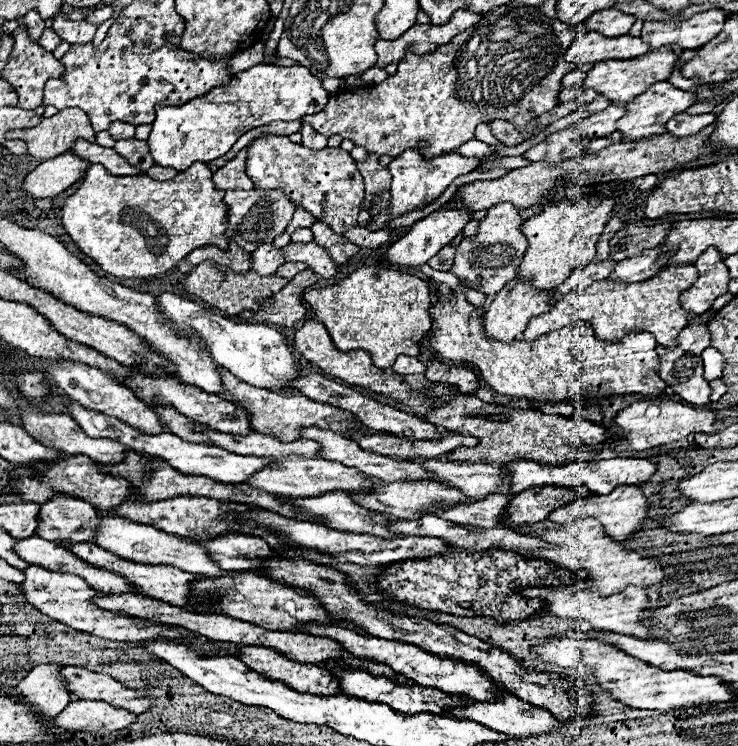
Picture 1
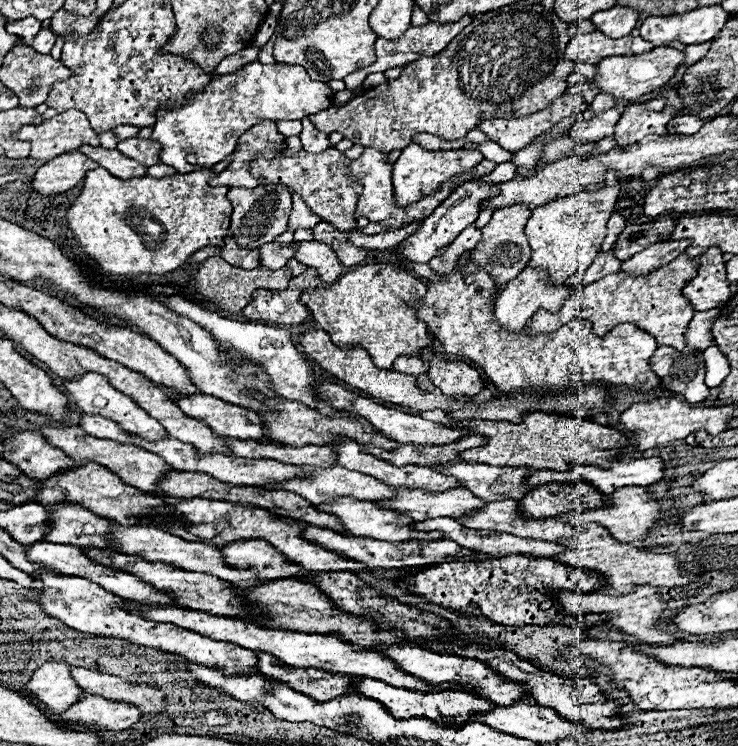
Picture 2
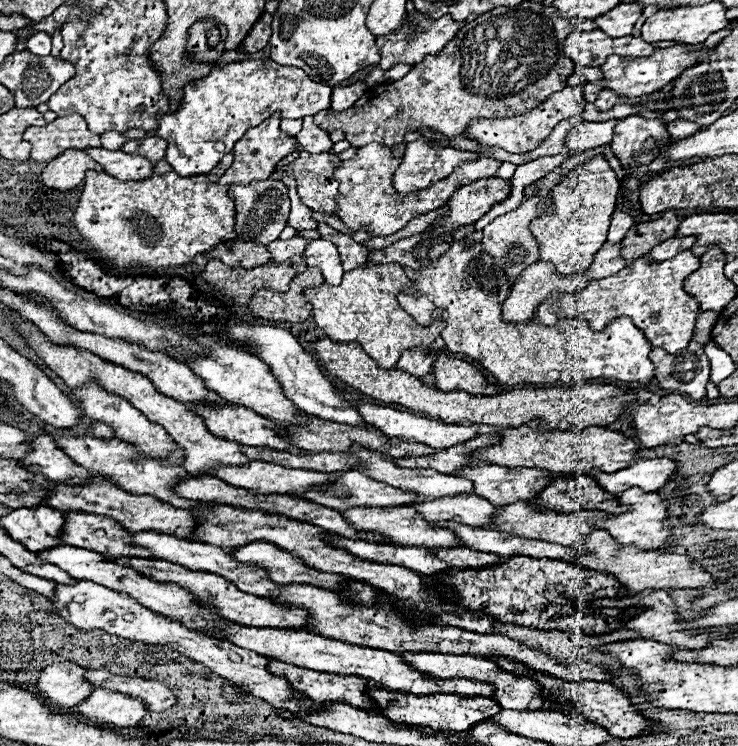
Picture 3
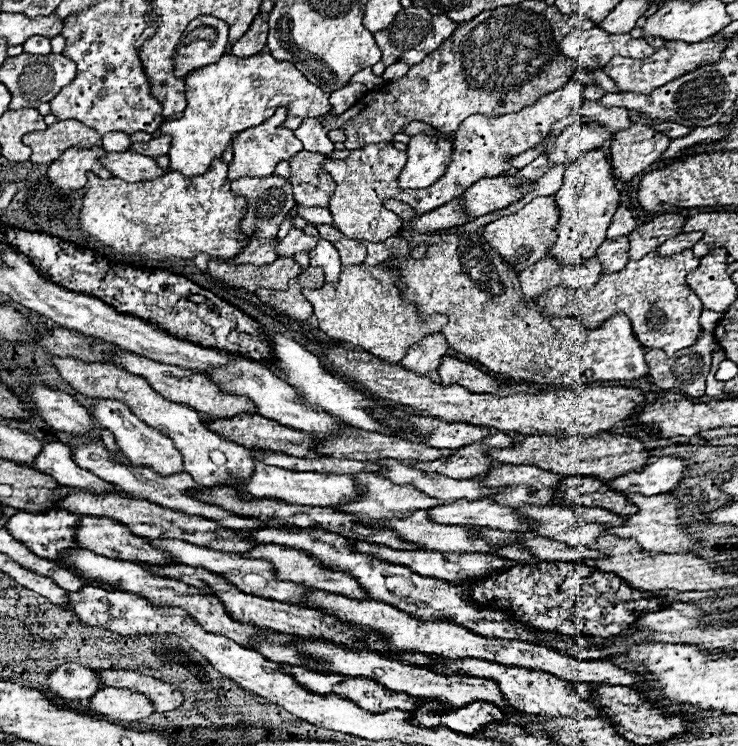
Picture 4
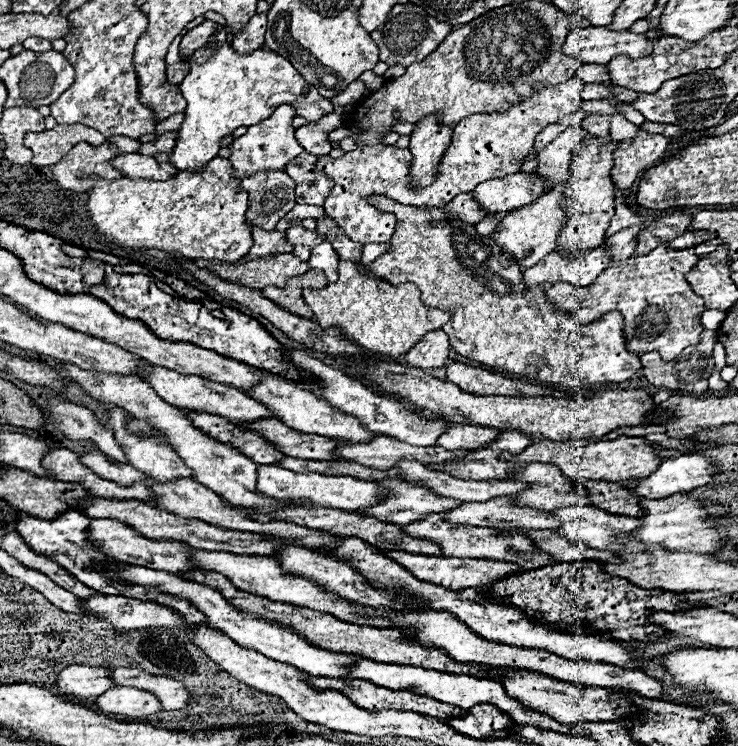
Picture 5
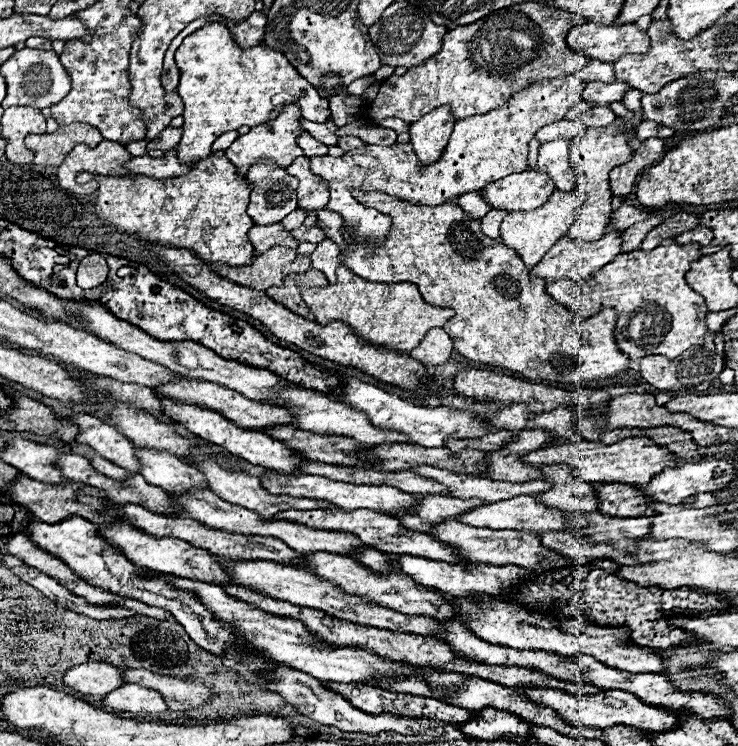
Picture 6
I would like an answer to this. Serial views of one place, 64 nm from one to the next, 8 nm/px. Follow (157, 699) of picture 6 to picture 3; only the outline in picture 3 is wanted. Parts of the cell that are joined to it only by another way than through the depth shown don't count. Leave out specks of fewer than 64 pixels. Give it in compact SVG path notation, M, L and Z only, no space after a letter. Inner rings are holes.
M94 688L94 692L80 704L74 716L92 724L112 724L116 728L136 726L148 714L146 704L140 698L132 698L114 690Z

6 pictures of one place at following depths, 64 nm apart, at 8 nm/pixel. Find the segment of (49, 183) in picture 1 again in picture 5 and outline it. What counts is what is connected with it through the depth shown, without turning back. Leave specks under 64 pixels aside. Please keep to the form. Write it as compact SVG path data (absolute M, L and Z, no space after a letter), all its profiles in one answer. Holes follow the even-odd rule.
M108 140L96 148L86 142L80 142L54 166L54 178L66 190L78 194L90 192L94 188L94 180L78 178L78 174L96 174L106 180L122 178L124 174L112 166L112 160L120 154L122 152L112 148Z

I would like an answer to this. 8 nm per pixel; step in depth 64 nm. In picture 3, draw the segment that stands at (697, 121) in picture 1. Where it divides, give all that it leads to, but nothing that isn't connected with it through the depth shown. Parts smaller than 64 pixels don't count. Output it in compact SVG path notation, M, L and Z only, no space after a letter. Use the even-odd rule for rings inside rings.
M672 120L666 124L666 130L672 140L682 140L682 138L694 136L700 130L700 126L694 122L688 122L688 120Z

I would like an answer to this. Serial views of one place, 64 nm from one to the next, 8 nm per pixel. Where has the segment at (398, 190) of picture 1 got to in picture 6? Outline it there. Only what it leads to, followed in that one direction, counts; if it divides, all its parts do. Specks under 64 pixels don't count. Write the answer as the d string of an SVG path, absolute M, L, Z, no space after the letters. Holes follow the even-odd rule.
M440 106L422 116L418 122L410 124L410 142L418 160L426 166L440 158L442 150L446 148L452 128L454 128L454 114L450 106Z

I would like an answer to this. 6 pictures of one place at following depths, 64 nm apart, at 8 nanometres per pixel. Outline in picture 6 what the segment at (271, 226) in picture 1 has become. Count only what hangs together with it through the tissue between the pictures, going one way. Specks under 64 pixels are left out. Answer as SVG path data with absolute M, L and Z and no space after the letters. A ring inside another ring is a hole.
M272 160L254 162L246 174L246 180L254 186L248 204L248 214L254 224L278 224L298 208L298 180L294 180L286 168L274 164Z

